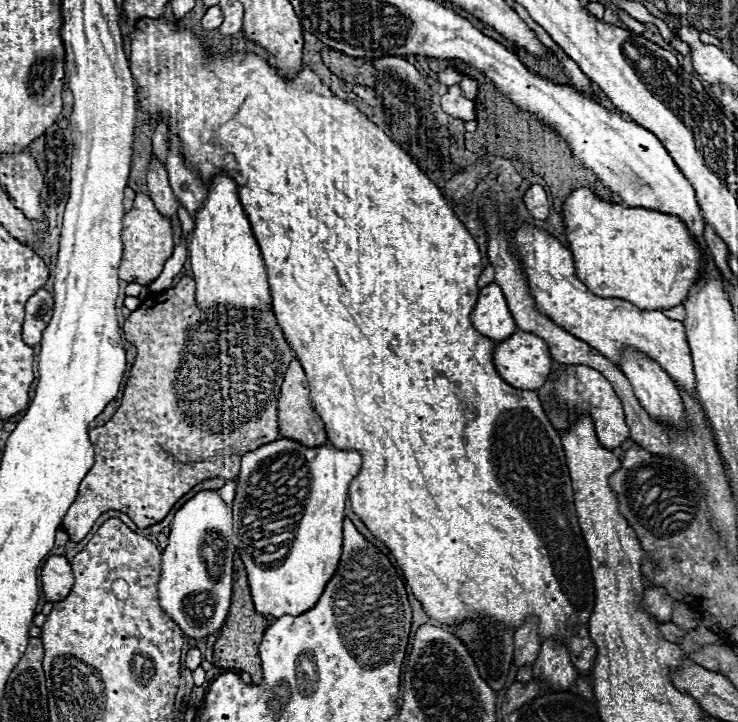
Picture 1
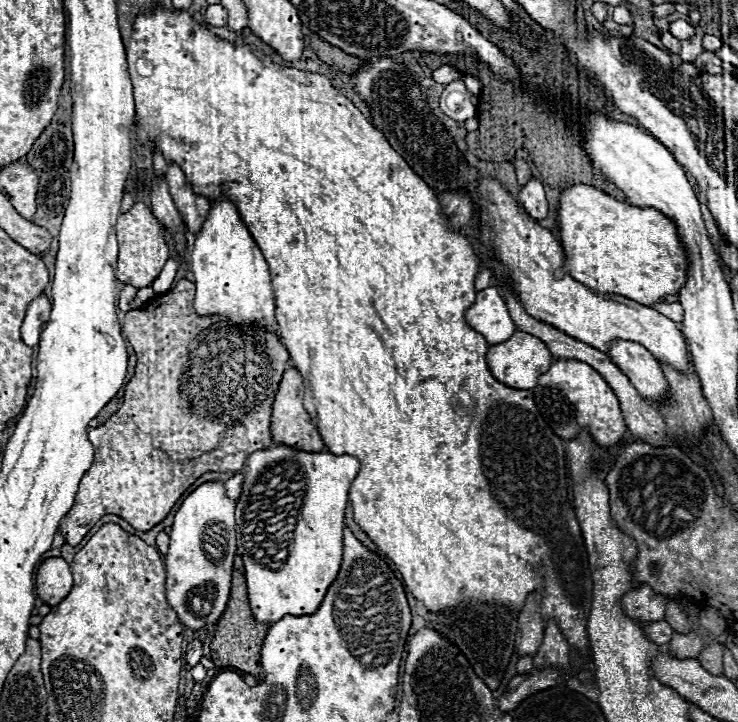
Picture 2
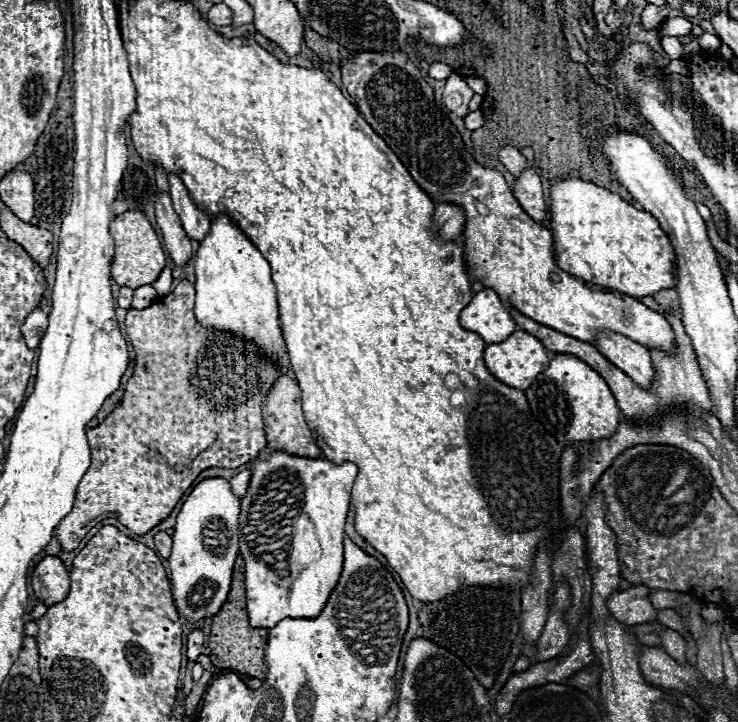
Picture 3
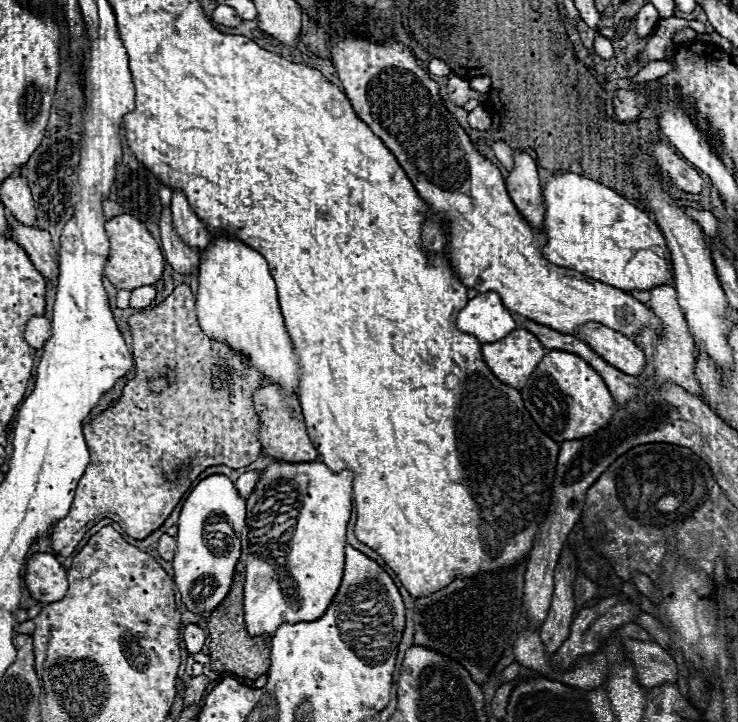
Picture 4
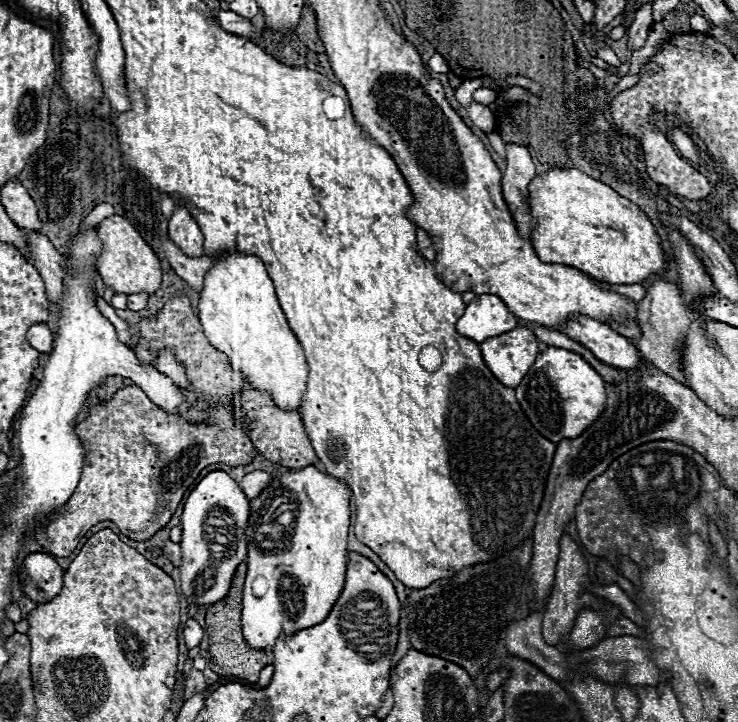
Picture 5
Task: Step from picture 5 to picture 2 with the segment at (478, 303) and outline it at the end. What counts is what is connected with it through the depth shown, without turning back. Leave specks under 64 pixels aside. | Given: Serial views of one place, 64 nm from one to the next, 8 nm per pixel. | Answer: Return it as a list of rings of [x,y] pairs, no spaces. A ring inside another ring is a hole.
[[[496,286],[476,294],[476,302],[466,310],[464,320],[472,330],[480,332],[488,344],[500,344],[516,332],[516,326]]]

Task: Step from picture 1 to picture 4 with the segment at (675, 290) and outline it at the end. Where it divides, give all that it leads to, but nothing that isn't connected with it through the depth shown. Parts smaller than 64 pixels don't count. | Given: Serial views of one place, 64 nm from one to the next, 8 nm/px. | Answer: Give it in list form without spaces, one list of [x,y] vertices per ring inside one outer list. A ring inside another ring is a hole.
[[[564,172],[548,178],[548,182],[542,186],[542,198],[546,208],[542,228],[542,232],[546,234],[546,244],[542,246],[542,254],[550,264],[572,268],[588,278],[594,278],[618,290],[652,290],[672,278],[670,250],[666,248],[666,240],[656,222],[650,220],[648,212],[630,204],[612,188],[598,184],[586,176]]]

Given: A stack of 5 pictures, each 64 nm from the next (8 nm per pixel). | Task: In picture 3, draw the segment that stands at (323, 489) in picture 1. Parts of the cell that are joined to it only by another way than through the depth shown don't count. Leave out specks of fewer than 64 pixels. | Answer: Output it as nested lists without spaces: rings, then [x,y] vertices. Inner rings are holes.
[[[272,452],[266,460],[258,458],[254,464],[252,480],[240,508],[240,554],[246,562],[246,610],[252,628],[272,628],[284,618],[316,618],[324,610],[328,594],[332,594],[342,572],[344,524],[356,472],[358,468],[352,462],[336,466],[326,458],[296,458],[284,452]],[[286,526],[292,528],[292,534],[280,538],[286,544],[272,544],[276,540],[270,538]]]

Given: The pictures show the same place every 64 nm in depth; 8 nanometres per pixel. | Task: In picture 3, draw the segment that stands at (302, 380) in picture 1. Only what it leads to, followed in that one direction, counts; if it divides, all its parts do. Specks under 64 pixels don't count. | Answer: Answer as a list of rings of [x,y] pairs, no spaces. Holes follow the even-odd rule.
[[[284,374],[280,376],[272,390],[266,394],[264,398],[264,406],[262,406],[262,414],[264,414],[264,434],[266,434],[266,448],[270,452],[276,452],[276,450],[284,450],[286,454],[292,454],[292,456],[300,456],[300,458],[318,458],[322,452],[320,448],[316,446],[314,438],[312,438],[312,432],[304,420],[304,414],[302,414],[302,400],[300,400],[300,388],[298,388],[298,382]]]

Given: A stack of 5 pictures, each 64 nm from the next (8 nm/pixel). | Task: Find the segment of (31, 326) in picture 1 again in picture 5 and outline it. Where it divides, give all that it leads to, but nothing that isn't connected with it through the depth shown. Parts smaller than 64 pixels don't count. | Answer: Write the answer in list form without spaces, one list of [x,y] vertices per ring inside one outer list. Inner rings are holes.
[[[34,324],[28,334],[26,334],[28,342],[32,348],[36,348],[40,354],[48,354],[48,350],[52,350],[52,332],[46,324]]]

